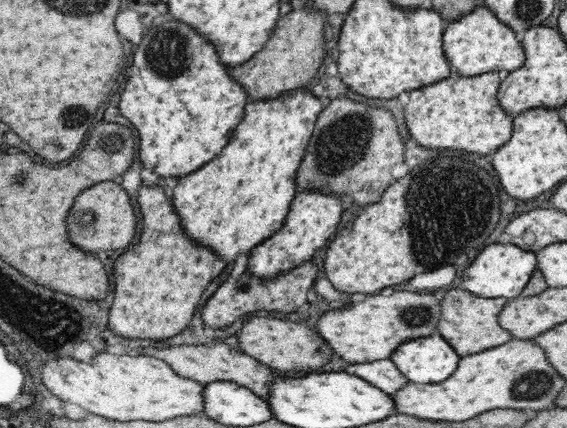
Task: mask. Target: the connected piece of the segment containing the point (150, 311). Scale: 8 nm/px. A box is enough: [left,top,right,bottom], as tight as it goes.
[108,183,218,339]

